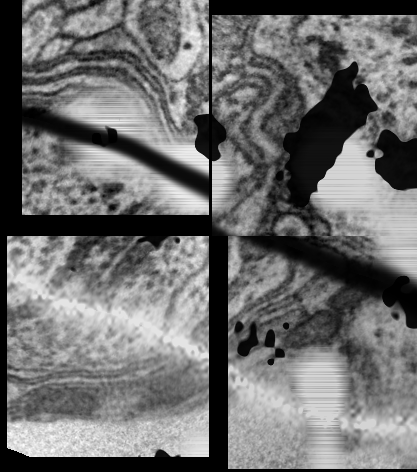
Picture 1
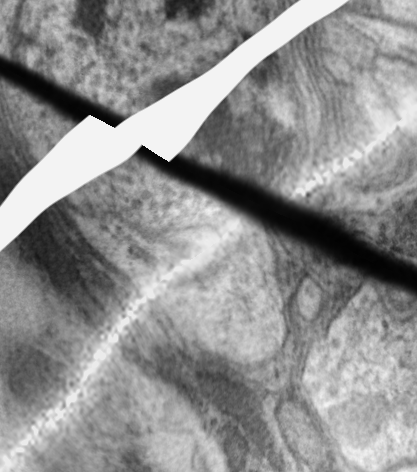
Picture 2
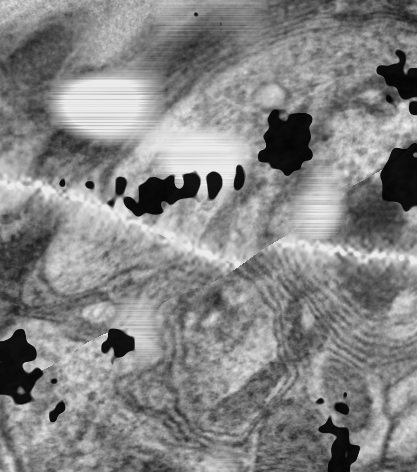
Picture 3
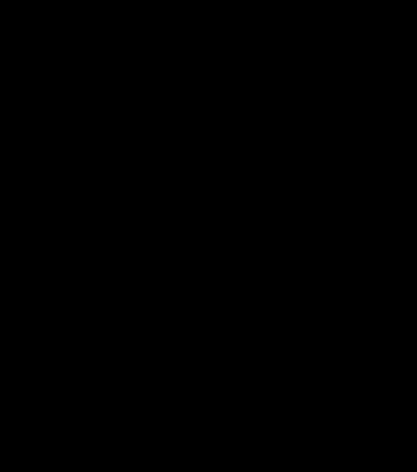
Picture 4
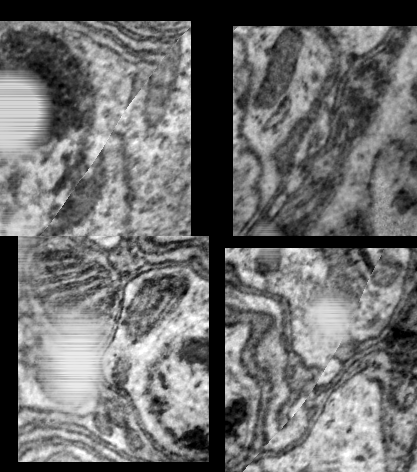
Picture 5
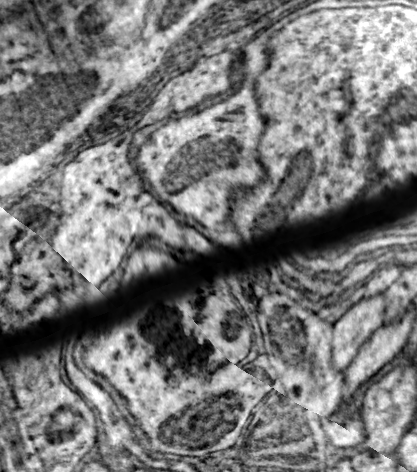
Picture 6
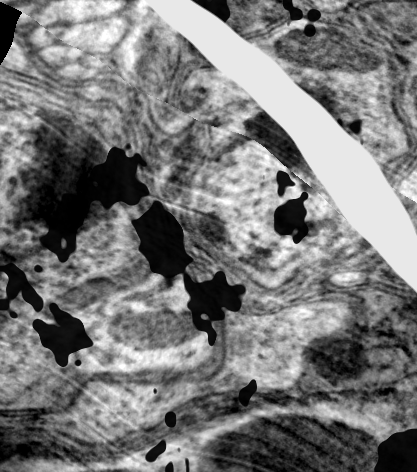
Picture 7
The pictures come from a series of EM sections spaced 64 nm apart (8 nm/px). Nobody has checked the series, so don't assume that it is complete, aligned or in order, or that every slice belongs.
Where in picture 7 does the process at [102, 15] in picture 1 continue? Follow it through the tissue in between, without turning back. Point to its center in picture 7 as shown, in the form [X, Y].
[101, 36]

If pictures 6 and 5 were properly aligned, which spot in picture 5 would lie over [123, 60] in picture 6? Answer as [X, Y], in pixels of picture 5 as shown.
[383, 147]

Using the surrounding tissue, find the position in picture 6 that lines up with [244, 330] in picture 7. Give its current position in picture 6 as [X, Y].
[129, 192]

